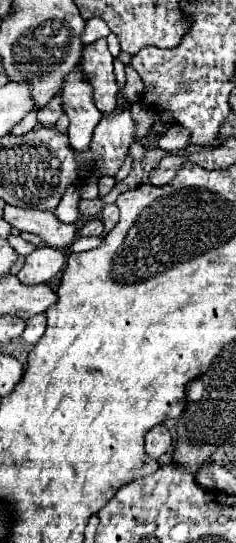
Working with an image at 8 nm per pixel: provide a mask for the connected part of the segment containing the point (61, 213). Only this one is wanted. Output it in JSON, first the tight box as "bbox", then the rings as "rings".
{"bbox":[54,188,80,222],"rings":[[[68,188],[68,192],[64,194],[64,200],[62,204],[58,205],[54,216],[60,220],[60,222],[76,222],[78,220],[78,200],[80,200],[80,190],[78,188]]]}

